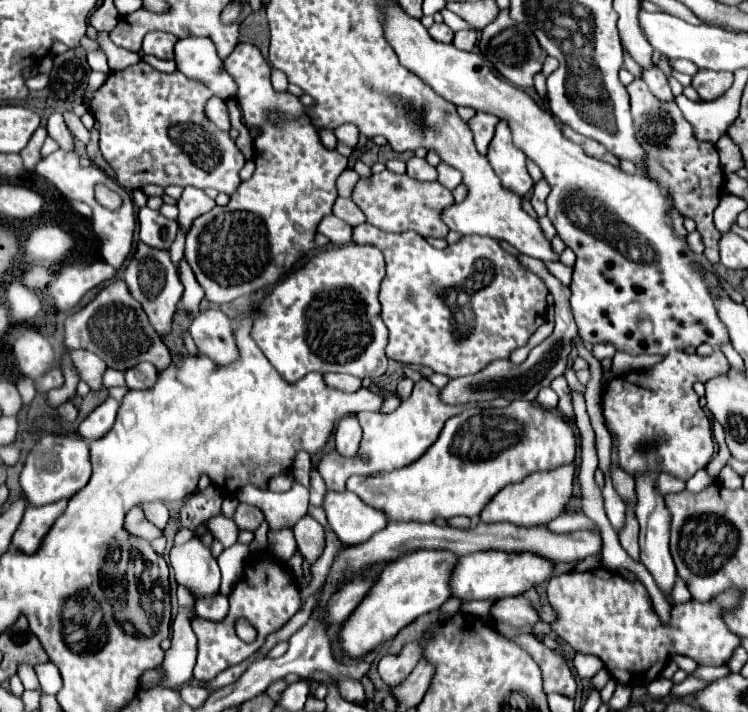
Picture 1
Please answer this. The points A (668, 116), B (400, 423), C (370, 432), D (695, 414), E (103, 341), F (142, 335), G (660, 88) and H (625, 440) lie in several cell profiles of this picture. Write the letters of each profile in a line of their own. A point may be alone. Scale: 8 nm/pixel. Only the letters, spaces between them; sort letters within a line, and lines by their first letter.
A
B C
D H
E F
G

